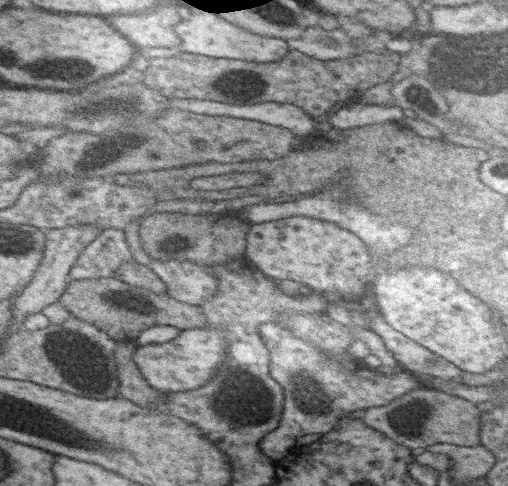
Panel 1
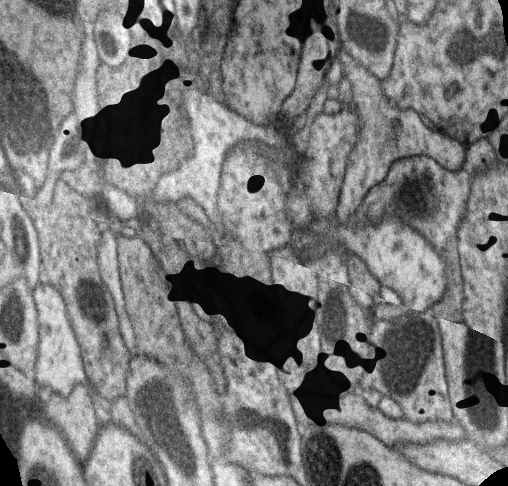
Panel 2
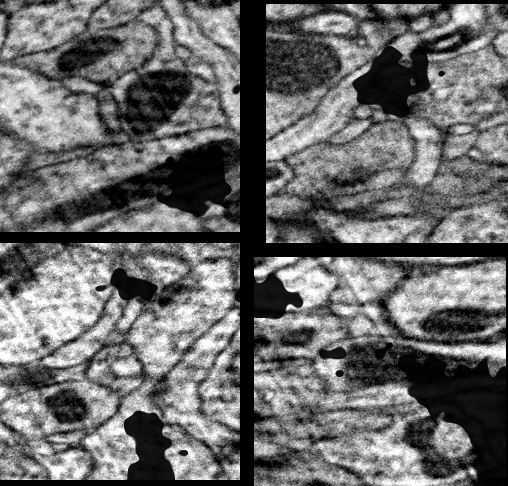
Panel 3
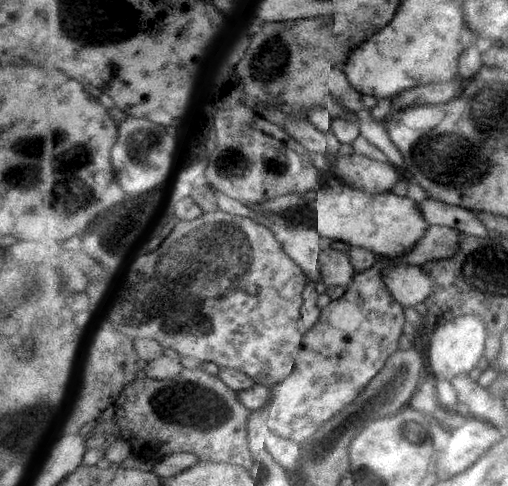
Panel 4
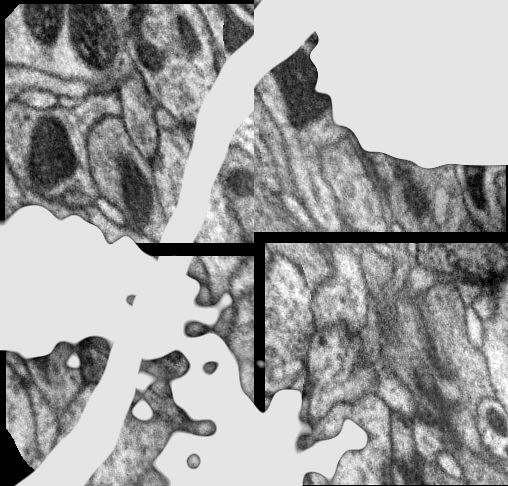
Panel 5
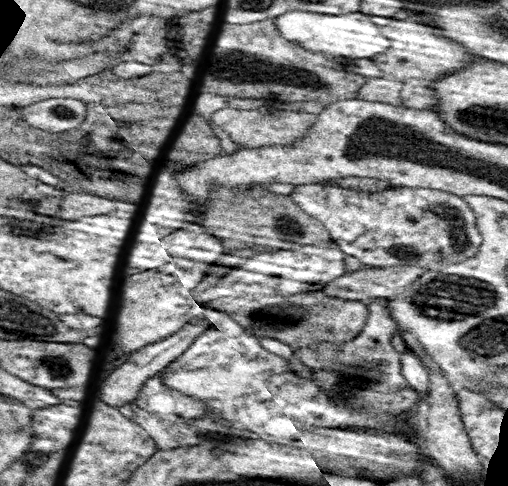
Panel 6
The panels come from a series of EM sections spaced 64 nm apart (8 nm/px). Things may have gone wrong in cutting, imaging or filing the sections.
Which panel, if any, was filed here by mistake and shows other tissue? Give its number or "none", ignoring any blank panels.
4

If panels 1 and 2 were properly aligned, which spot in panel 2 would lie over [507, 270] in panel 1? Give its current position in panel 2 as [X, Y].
[200, 3]

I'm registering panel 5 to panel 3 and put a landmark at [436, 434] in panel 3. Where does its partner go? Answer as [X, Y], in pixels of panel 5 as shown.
[172, 32]

